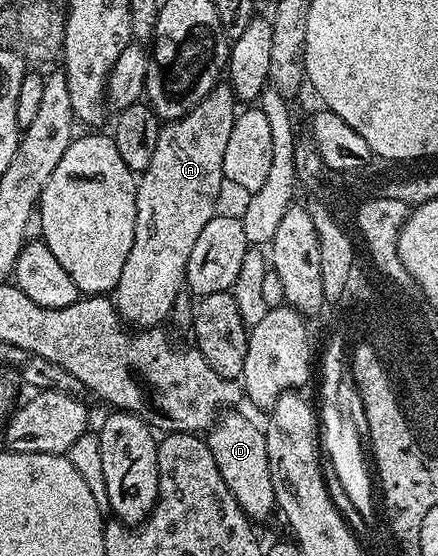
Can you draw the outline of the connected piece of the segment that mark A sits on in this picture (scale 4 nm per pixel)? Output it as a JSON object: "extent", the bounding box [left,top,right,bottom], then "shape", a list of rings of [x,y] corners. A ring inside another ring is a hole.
{"extent":[114,83,238,327],"shape":[[[221,83],[185,117],[169,121],[161,128],[150,167],[138,177],[134,247],[126,255],[122,279],[118,279],[114,290],[116,312],[129,326],[156,327],[173,316],[190,251],[202,227],[218,213],[216,200],[220,188],[226,185],[223,173],[226,143],[237,114],[238,102],[232,86]]]}

